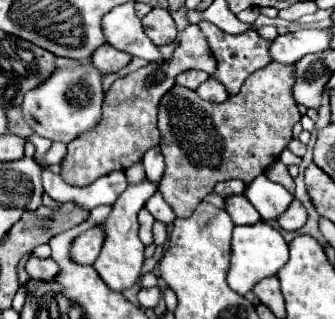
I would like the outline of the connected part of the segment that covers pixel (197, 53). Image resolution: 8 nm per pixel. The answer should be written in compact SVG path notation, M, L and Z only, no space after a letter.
M189 25L179 35L177 49L169 61L149 63L117 79L105 93L101 121L67 145L67 155L61 161L61 177L69 185L85 187L111 171L127 171L131 165L141 163L143 153L159 143L157 111L161 97L175 85L175 77L183 71L201 69L211 75L215 71L215 59L209 51L211 49L207 47L207 41L203 39L203 33L197 29L197 25Z

